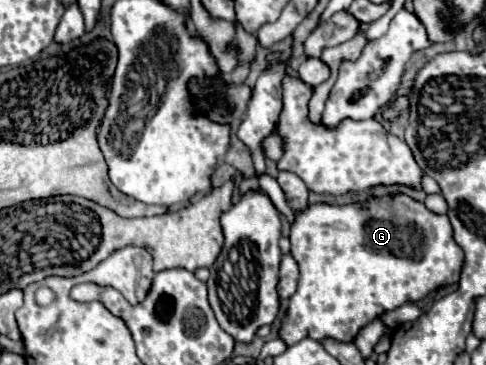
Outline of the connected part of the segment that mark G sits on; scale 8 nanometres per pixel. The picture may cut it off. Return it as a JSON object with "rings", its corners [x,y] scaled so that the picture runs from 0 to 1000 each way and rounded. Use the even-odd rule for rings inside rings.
{"rings":[[[829,529],[763,540],[751,556],[636,562],[607,595],[595,655],[599,699],[615,726],[615,775],[607,808],[595,814],[574,901],[574,929],[591,945],[628,923],[652,929],[656,940],[673,923],[722,940],[759,879],[784,868],[792,852],[809,852],[833,830],[854,830],[907,786],[936,781],[949,732],[957,726],[957,699],[932,660],[932,627],[920,589],[899,589],[883,578],[874,556]]]}

